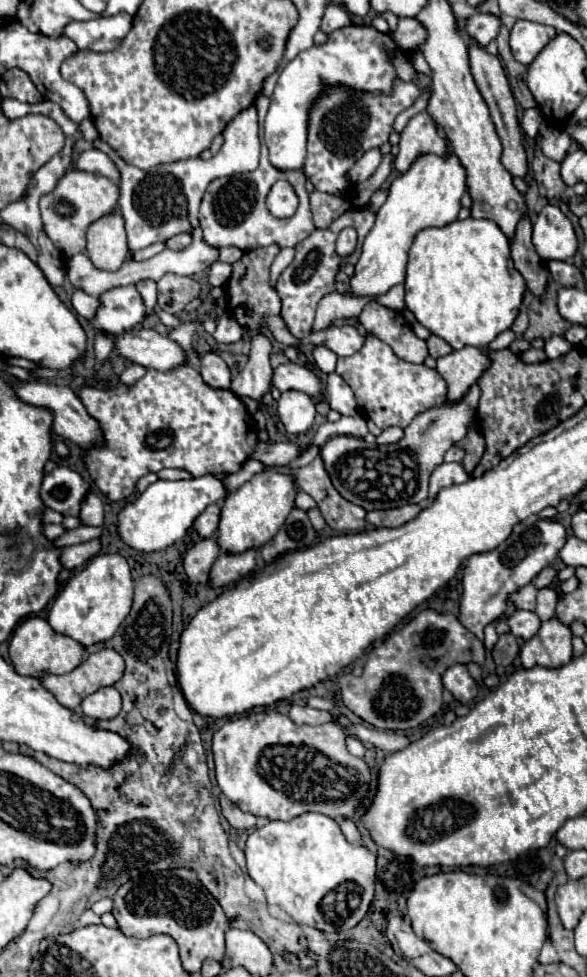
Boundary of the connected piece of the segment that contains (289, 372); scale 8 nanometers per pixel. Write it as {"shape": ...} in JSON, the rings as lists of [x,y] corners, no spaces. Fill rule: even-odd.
{"shape":[[[285,362],[277,366],[273,370],[273,386],[281,392],[299,390],[311,396],[315,402],[321,402],[325,398],[325,388],[321,386],[317,374],[311,372],[307,366],[301,366],[299,362]]]}

